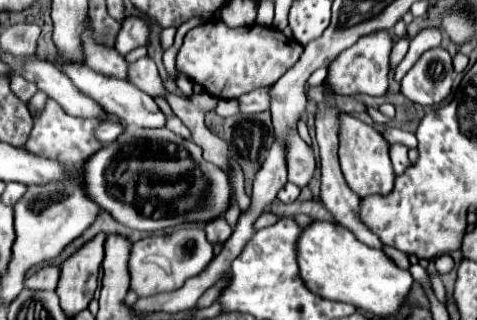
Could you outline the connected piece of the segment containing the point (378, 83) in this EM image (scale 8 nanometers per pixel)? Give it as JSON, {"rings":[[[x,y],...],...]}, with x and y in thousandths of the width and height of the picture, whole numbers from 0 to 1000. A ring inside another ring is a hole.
{"rings":[[[786,100],[761,113],[740,150],[715,163],[690,206],[686,250],[694,275],[711,300],[736,294],[774,294],[774,300],[803,300],[811,288],[811,238],[816,238],[816,163],[820,163],[820,113],[811,100]]]}

